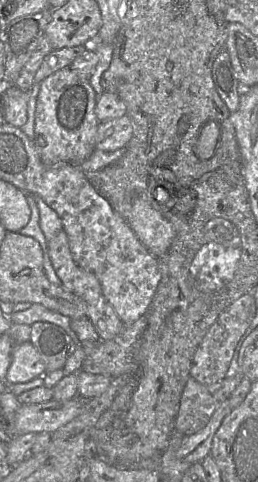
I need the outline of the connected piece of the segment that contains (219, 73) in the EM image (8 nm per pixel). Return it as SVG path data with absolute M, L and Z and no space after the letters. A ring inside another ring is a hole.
M226 49L216 56L212 65L212 77L220 98L230 113L235 112L240 103L239 81L231 66L230 57Z

